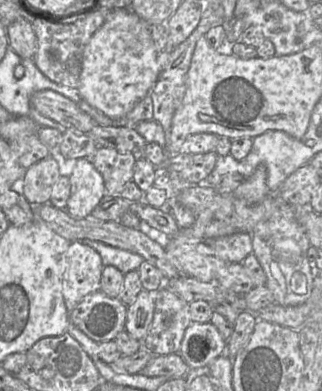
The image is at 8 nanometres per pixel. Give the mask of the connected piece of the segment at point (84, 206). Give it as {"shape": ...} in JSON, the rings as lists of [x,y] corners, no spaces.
{"shape":[[[81,158],[66,169],[71,194],[66,211],[74,218],[91,216],[92,211],[106,194],[104,179],[91,159]]]}

